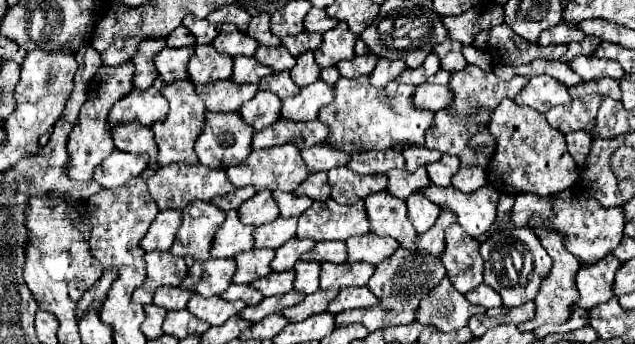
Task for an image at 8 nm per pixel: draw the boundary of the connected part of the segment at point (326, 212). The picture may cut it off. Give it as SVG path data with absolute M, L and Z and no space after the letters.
M332 199L314 201L312 207L298 217L298 239L314 241L346 241L354 235L368 233L368 219L364 217L364 203L340 205Z

